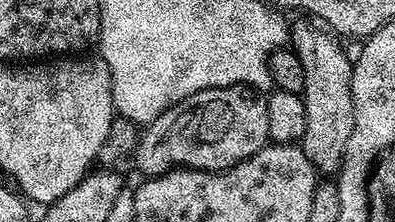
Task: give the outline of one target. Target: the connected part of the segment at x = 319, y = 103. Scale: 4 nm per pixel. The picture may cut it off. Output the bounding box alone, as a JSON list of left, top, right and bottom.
[290,17,354,172]

